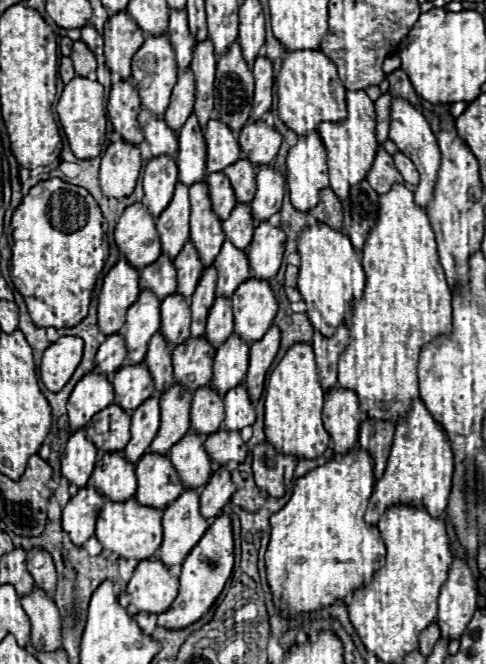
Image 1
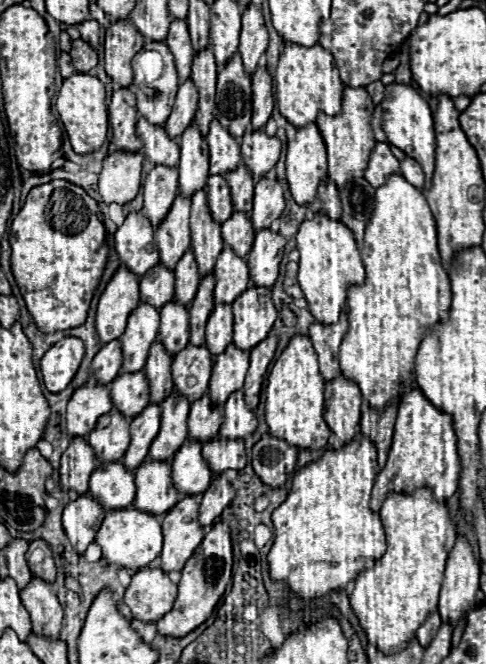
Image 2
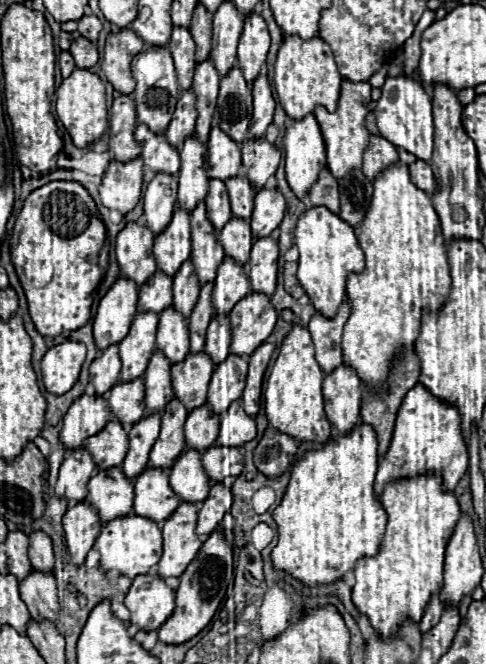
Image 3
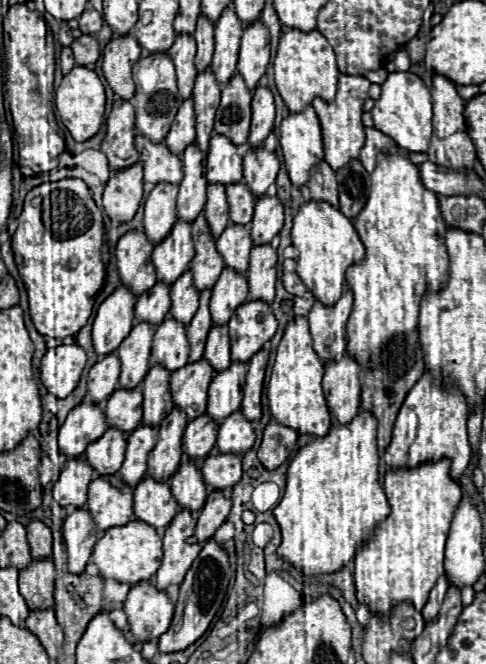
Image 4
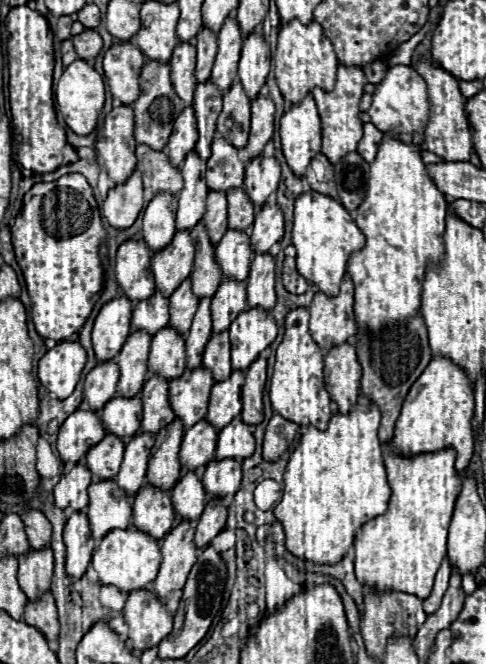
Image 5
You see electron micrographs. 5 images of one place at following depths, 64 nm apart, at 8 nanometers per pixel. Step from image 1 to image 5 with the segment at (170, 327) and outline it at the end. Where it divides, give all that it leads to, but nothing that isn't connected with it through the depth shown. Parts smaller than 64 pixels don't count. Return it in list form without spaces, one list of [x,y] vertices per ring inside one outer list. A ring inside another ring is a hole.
[[[170,326],[162,328],[152,338],[150,358],[148,358],[148,372],[172,382],[186,370],[186,348],[184,338],[172,330]]]

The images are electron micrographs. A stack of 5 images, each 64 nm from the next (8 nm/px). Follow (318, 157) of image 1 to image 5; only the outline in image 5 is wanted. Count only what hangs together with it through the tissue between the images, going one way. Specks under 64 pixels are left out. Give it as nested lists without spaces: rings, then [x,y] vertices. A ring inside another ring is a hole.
[[[312,94],[292,104],[280,118],[282,152],[296,176],[304,176],[306,166],[320,154],[320,118]]]

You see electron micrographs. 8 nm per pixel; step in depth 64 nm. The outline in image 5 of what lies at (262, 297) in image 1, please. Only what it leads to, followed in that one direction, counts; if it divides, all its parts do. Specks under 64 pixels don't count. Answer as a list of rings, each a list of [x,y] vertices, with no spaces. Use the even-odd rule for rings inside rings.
[[[248,308],[230,324],[232,370],[248,370],[248,366],[266,350],[278,334],[276,322],[266,310]]]

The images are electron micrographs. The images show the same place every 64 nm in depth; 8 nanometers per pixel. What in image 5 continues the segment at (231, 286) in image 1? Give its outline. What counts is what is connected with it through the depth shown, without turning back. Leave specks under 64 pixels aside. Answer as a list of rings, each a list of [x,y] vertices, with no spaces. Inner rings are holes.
[[[224,280],[212,298],[214,332],[220,334],[222,330],[228,330],[230,322],[234,322],[234,318],[238,318],[238,314],[246,308],[246,284]]]

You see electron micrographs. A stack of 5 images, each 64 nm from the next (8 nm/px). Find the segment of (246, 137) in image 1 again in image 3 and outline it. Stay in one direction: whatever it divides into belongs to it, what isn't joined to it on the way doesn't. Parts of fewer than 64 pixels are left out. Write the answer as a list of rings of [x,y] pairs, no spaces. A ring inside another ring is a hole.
[[[264,138],[242,142],[242,166],[248,182],[258,190],[270,176],[276,174],[280,164],[280,150],[274,144],[268,144]]]

